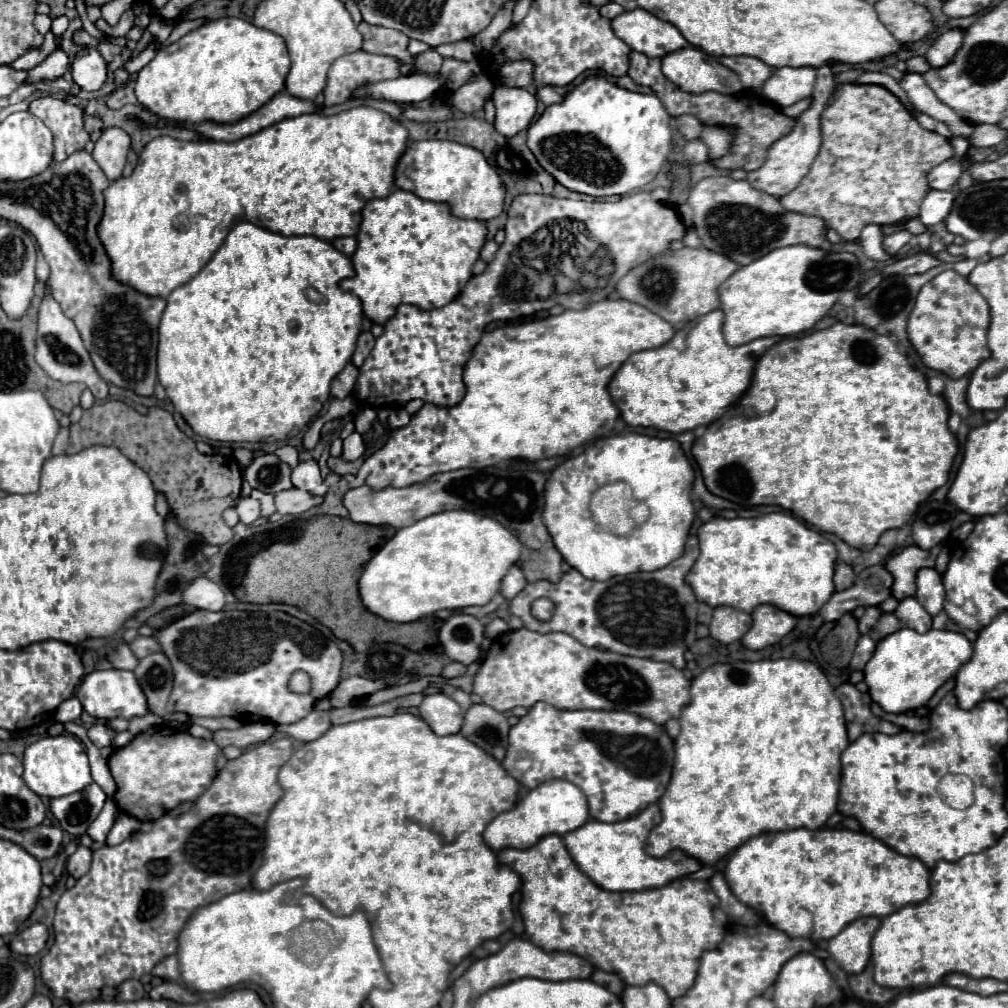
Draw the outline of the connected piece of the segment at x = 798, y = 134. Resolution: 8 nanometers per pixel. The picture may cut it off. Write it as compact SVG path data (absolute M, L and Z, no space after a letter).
M831 66L817 68L817 82L815 82L815 90L811 94L813 104L797 118L795 128L769 148L767 162L763 162L761 168L747 174L747 182L753 188L757 188L761 192L769 192L769 196L783 198L801 182L801 178L809 172L809 168L811 168L811 164L813 164L813 160L821 148L821 122L819 122L819 118L821 118L821 112L827 106L833 90L835 90L835 78L833 78Z

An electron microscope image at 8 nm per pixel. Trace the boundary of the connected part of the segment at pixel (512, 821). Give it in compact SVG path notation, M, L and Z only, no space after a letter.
M547 780L533 788L525 798L517 802L517 806L509 812L501 812L485 830L483 838L493 850L503 848L531 848L539 838L547 834L559 834L577 830L581 824L589 820L587 798L579 786L569 780Z

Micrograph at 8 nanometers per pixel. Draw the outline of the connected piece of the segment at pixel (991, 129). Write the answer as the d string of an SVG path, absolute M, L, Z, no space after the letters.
M977 124L973 128L971 146L987 148L987 146L995 146L995 144L1003 142L1005 138L1007 138L1007 130L1003 130L999 126L991 126L991 124Z

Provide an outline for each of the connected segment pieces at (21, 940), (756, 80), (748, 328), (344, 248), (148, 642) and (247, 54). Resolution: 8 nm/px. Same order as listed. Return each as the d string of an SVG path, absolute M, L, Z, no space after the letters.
M33 924L33 926L27 926L25 930L21 930L9 944L9 948L17 954L37 954L45 948L47 944L47 938L49 938L49 930L45 924Z
M733 56L733 58L719 58L721 64L725 64L727 68L731 68L733 72L737 72L741 76L743 88L747 90L755 90L759 92L761 86L765 84L765 80L771 76L771 68L751 56Z
M793 244L769 252L741 266L719 288L721 310L725 312L725 342L739 346L763 336L797 336L813 328L833 308L839 294L851 286L851 280L855 290L861 284L861 274L863 270L851 252L827 252L809 248L807 244Z
M335 238L331 244L333 244L339 252L343 252L343 254L347 254L347 256L351 256L351 254L355 252L355 248L357 248L357 240L355 240L355 238Z
M137 636L129 646L137 658L145 658L153 652L161 652L161 644L155 638L147 638L147 636Z
M219 18L205 22L197 30L185 34L169 48L157 52L157 56L139 72L135 82L137 100L159 118L169 118L177 122L199 124L205 120L213 122L239 122L249 116L265 102L269 102L277 92L285 90L285 78L289 72L289 52L285 40L269 30L257 28L243 18Z

